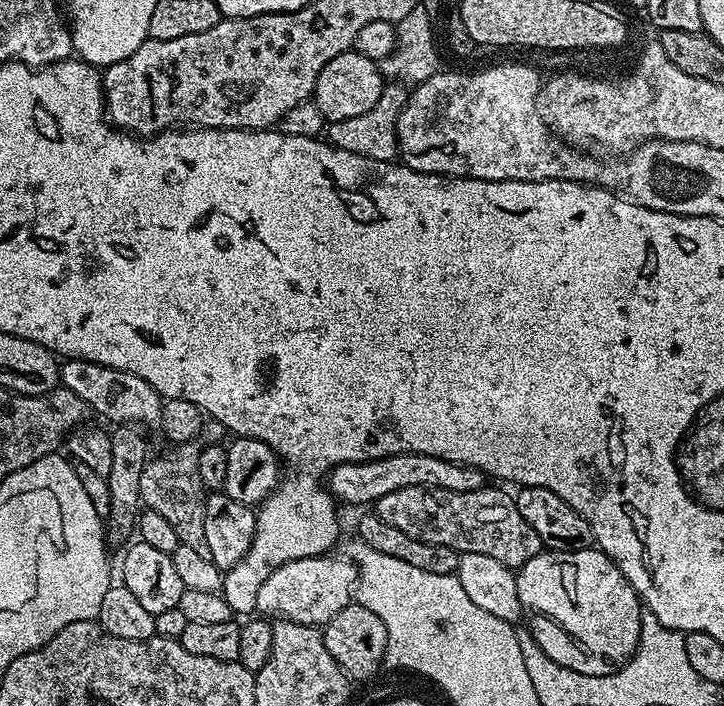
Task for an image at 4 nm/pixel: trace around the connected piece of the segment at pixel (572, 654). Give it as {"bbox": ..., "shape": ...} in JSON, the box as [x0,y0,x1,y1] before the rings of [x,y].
{"bbox":[516,546,642,676],"shape":[[[593,546],[573,552],[542,550],[518,569],[516,581],[520,611],[523,619],[528,619],[526,627],[538,646],[542,646],[544,653],[558,662],[558,666],[578,670],[578,674],[605,676],[619,670],[636,653],[642,615],[640,597],[615,562],[599,548]]]}

